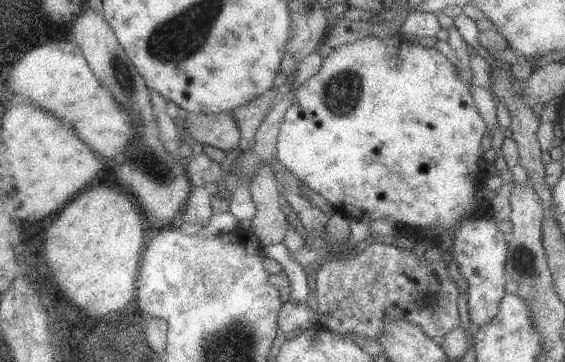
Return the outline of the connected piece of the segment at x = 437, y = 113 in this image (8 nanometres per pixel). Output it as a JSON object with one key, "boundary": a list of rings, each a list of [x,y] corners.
{"boundary":[[[402,33],[392,34],[388,37],[366,35],[353,43],[346,43],[329,49],[323,54],[323,62],[315,75],[312,75],[293,95],[290,107],[284,112],[284,117],[280,126],[280,131],[276,142],[275,159],[282,167],[293,173],[312,191],[322,195],[328,203],[332,203],[335,211],[346,216],[350,216],[357,222],[369,222],[374,219],[393,219],[402,223],[404,227],[409,227],[414,231],[418,227],[428,229],[431,237],[441,237],[446,231],[454,233],[454,251],[464,251],[464,261],[462,255],[454,255],[454,259],[460,263],[460,273],[462,282],[468,286],[468,315],[474,329],[490,323],[495,318],[499,308],[500,300],[506,295],[504,285],[508,280],[504,263],[508,255],[508,236],[496,226],[496,222],[483,212],[485,204],[476,201],[476,193],[481,188],[476,182],[478,171],[480,171],[480,161],[482,156],[482,137],[486,133],[486,124],[478,110],[476,109],[470,84],[467,84],[459,74],[457,67],[442,53],[434,48],[426,48],[414,42],[414,37],[406,37]]]}

